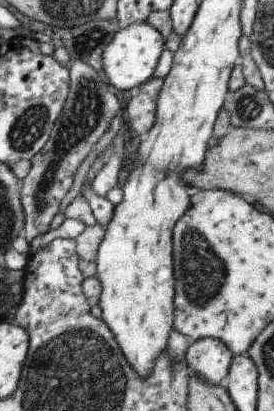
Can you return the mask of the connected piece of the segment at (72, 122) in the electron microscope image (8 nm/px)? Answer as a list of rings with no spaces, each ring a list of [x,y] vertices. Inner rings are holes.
[[[70,56],[66,65],[69,72],[68,96],[62,106],[62,112],[54,120],[44,146],[29,160],[27,175],[18,180],[19,199],[24,216],[22,232],[27,243],[49,230],[48,225],[58,212],[60,200],[72,186],[72,178],[78,164],[92,152],[95,143],[112,122],[118,121],[120,114],[119,93],[109,86],[103,74],[82,60],[72,60]]]

